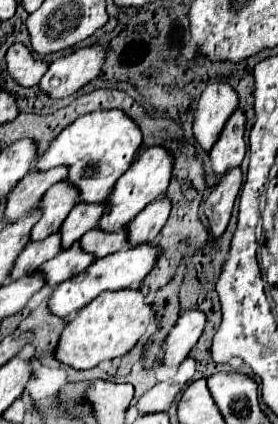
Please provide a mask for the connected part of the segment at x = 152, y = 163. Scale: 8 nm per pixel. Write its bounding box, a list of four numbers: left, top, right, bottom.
[98,147,174,231]

